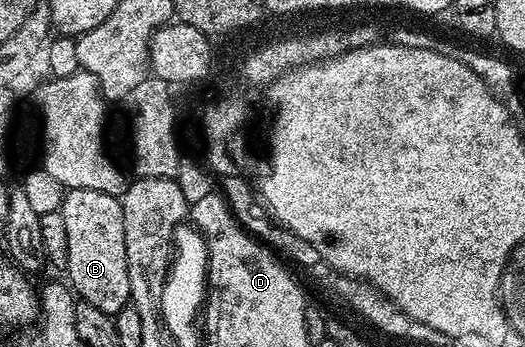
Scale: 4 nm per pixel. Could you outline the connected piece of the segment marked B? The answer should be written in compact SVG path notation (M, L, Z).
M71 189L66 192L60 212L67 227L67 281L72 292L99 311L116 315L124 305L130 304L120 200L100 191Z

